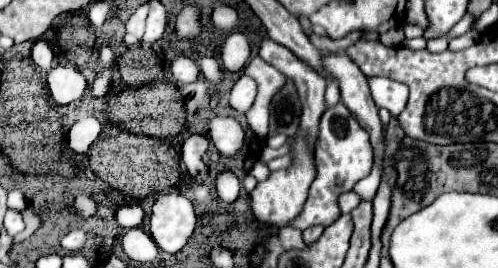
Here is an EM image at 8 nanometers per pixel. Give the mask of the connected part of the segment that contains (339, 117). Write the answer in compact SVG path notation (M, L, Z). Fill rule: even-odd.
M336 103L332 107L326 107L326 111L320 117L320 133L314 147L316 155L316 179L310 185L308 199L304 203L304 209L290 221L292 227L312 227L312 225L324 225L328 227L334 223L340 215L340 209L336 205L336 197L344 191L350 191L352 185L366 177L372 167L372 143L364 127L348 113L348 107L344 103Z

